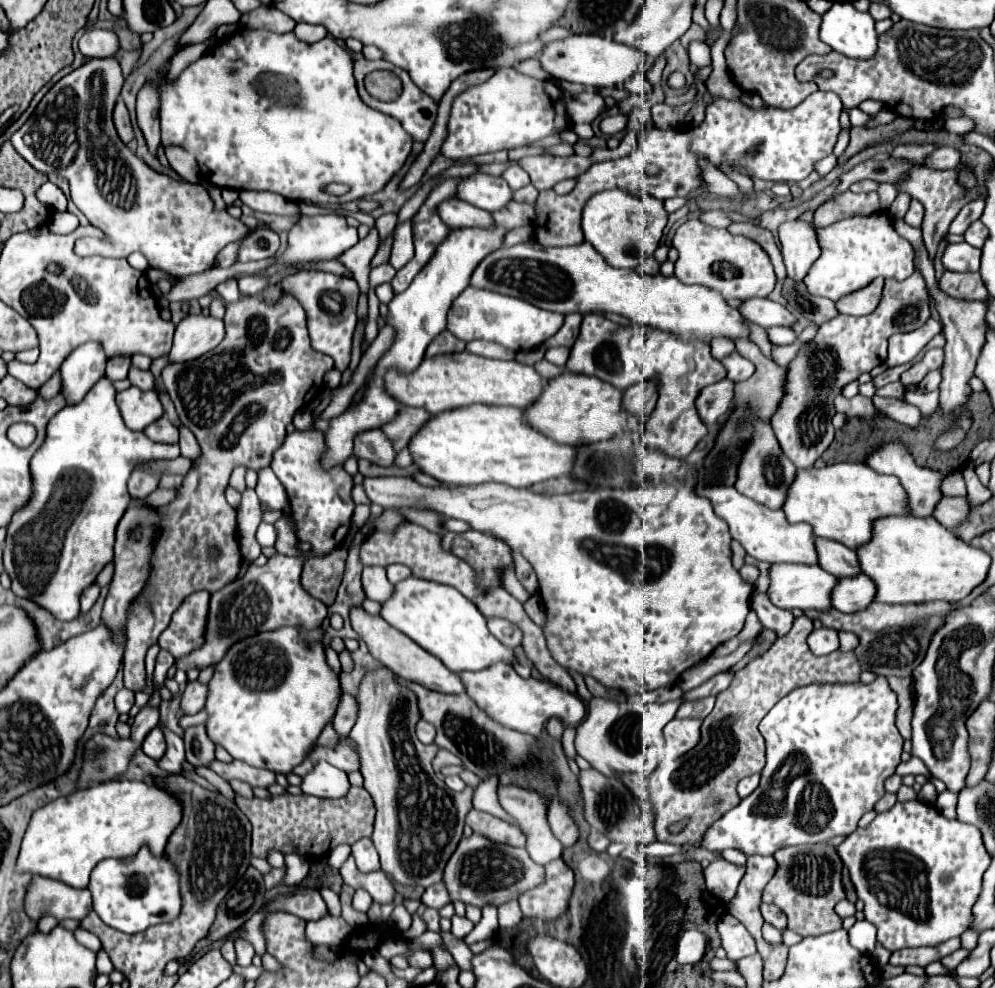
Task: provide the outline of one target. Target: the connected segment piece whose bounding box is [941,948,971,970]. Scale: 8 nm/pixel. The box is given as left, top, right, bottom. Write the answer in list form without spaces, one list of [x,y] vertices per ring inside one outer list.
[[[959,948],[959,950],[957,950],[957,952],[953,952],[951,956],[945,956],[941,962],[943,962],[943,964],[949,968],[949,970],[955,970],[955,968],[957,968],[957,966],[959,966],[959,964],[961,964],[961,962],[963,962],[963,960],[969,956],[969,954],[971,954],[971,950]]]

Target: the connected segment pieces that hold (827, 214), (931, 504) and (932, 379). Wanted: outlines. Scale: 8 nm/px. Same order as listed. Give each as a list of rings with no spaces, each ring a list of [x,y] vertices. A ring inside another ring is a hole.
[[[845,190],[841,194],[837,194],[835,198],[823,202],[815,210],[813,224],[817,228],[823,228],[823,226],[831,226],[843,218],[861,216],[861,214],[875,214],[875,212],[879,212],[877,192],[853,194],[851,190]]]
[[[891,442],[891,444],[881,446],[877,452],[871,454],[871,458],[867,460],[867,464],[875,472],[879,472],[879,474],[893,474],[893,476],[899,478],[899,482],[903,484],[903,488],[909,494],[909,504],[911,504],[913,516],[931,516],[933,510],[935,510],[935,506],[939,504],[939,500],[943,498],[941,482],[943,482],[945,477],[957,472],[951,471],[948,475],[943,475],[939,470],[933,470],[933,468],[927,468],[927,466],[919,466],[913,460],[913,456],[909,454],[909,450],[903,444],[899,444],[899,442]]]
[[[931,372],[931,374],[919,384],[919,390],[923,390],[923,392],[933,392],[933,390],[937,390],[939,380],[941,380],[941,372]]]

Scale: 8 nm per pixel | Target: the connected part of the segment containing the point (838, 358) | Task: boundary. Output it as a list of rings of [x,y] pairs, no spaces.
[[[915,268],[915,272],[901,282],[895,278],[885,280],[881,302],[871,314],[839,314],[819,326],[815,340],[811,344],[805,344],[799,350],[797,358],[789,364],[787,396],[781,410],[771,420],[781,450],[799,470],[813,466],[815,460],[821,458],[821,454],[833,442],[831,418],[835,414],[835,408],[831,408],[831,400],[835,398],[835,394],[839,394],[845,384],[857,380],[863,372],[871,372],[875,366],[885,362],[887,340],[891,334],[911,332],[923,326],[929,316],[931,310],[925,280],[921,276],[921,270]]]

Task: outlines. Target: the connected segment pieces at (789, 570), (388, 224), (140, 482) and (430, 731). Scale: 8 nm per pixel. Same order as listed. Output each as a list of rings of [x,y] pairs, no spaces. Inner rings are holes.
[[[773,564],[771,566],[771,586],[767,590],[771,602],[785,610],[817,610],[829,612],[833,608],[831,594],[839,584],[837,576],[831,576],[821,566],[805,566],[805,564]]]
[[[387,213],[376,220],[376,228],[379,232],[379,242],[383,242],[393,231],[397,224],[397,215]]]
[[[137,468],[129,480],[129,494],[133,500],[147,498],[159,486],[159,476],[153,476],[145,468]]]
[[[421,720],[421,722],[417,724],[417,738],[419,738],[423,744],[431,744],[431,742],[433,742],[433,736],[435,736],[433,724]]]

